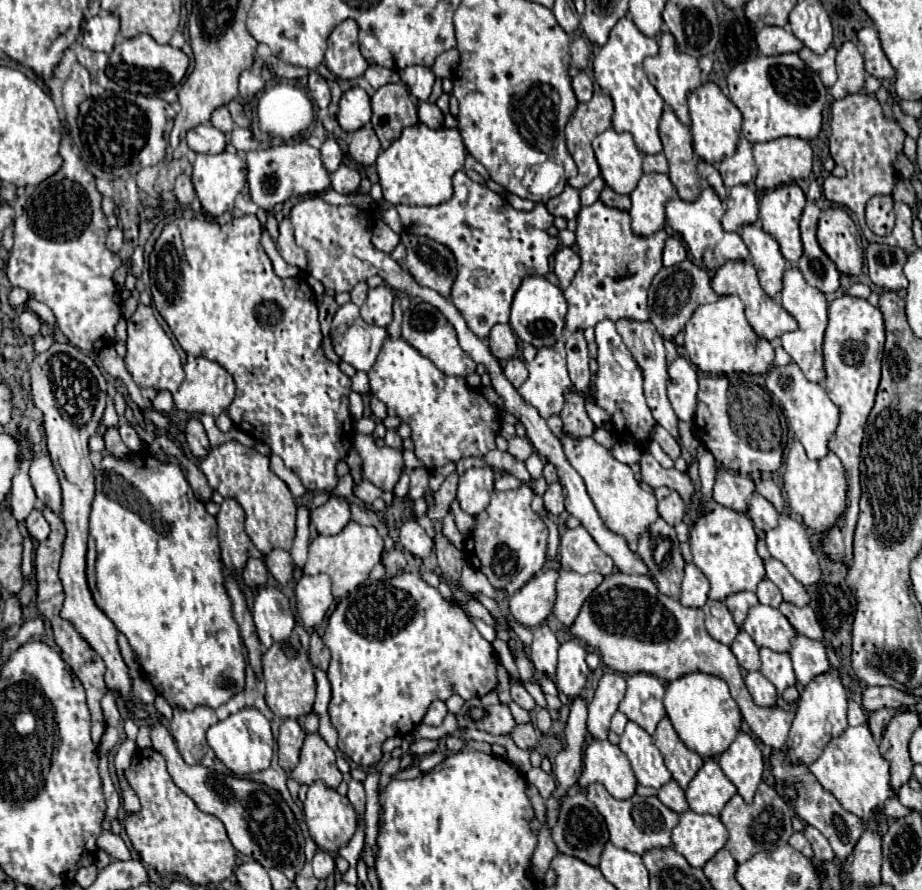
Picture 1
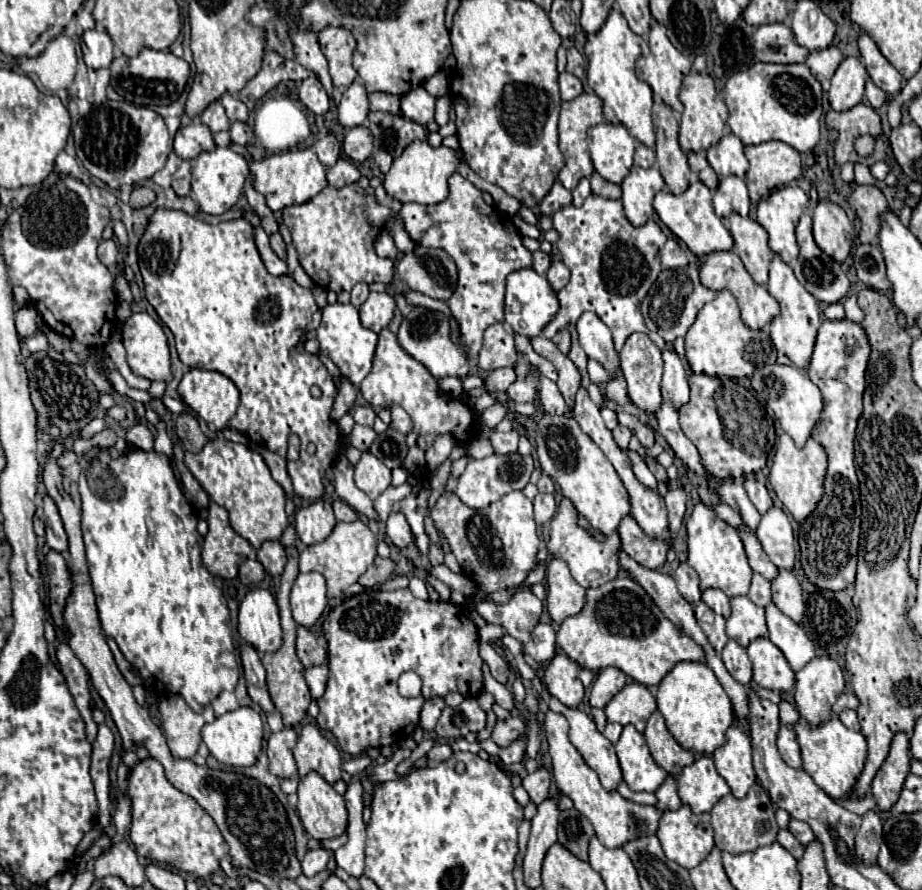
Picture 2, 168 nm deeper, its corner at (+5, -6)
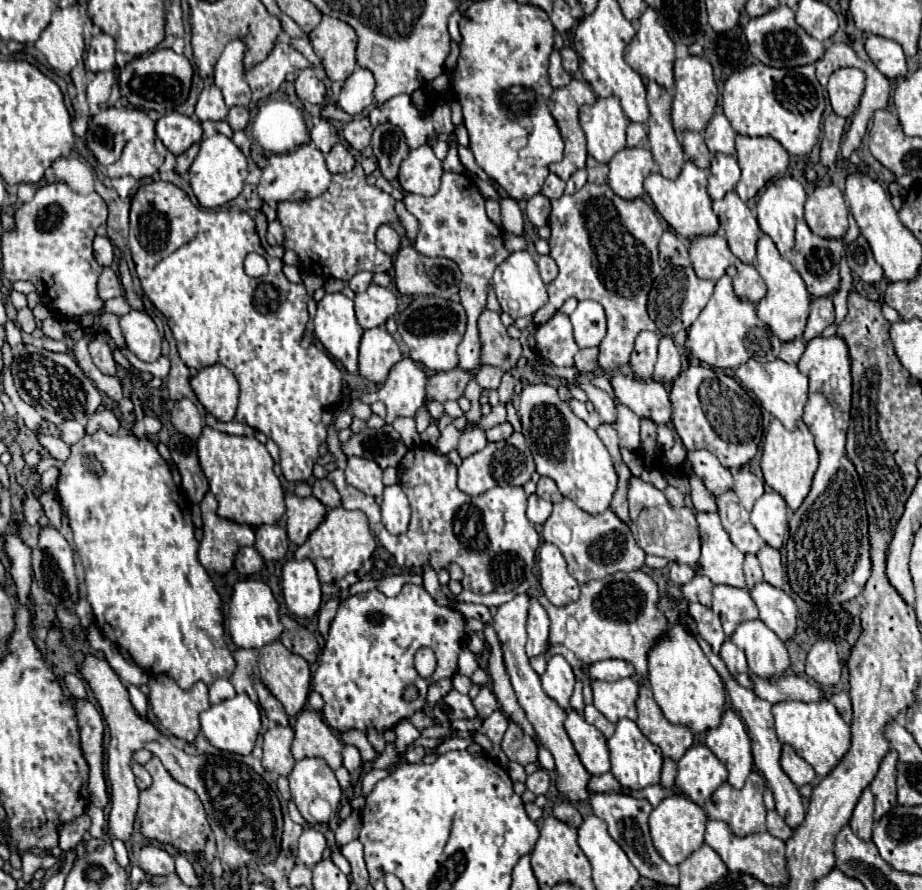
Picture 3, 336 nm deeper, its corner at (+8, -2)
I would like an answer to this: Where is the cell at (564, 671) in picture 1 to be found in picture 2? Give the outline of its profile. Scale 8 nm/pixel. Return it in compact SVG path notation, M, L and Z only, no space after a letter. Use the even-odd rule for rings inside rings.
M557 653L545 671L545 685L553 697L567 707L577 707L583 699L583 685L579 681L581 667L565 653Z

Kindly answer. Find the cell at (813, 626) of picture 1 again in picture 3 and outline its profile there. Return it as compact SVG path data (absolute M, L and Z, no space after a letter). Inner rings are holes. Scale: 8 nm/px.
M764 545L760 549L758 561L760 561L762 571L764 571L764 581L772 583L774 587L782 587L782 583L784 583L784 567L782 567L782 561L780 561L780 551L774 549L774 547Z

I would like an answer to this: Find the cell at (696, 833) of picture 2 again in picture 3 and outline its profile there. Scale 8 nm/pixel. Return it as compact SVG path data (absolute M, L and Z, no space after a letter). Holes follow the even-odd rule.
M668 797L668 799L664 799L658 807L652 809L648 825L650 825L650 837L652 837L652 843L654 843L656 851L670 865L678 865L690 853L694 853L696 849L700 849L704 845L706 813L702 811L702 807L698 807L696 803L692 803L686 797Z

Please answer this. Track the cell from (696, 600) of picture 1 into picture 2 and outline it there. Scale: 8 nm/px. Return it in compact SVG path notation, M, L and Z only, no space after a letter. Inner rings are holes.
M681 563L673 575L675 583L677 583L677 589L679 593L691 603L699 603L701 601L701 591L699 591L699 577L697 573L687 565L687 563Z

